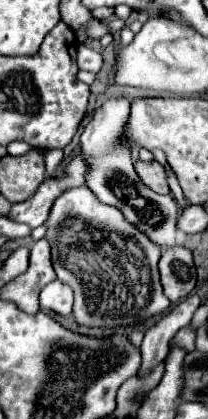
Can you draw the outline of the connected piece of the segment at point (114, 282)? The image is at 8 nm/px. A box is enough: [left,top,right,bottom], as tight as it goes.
[45,186,171,326]

